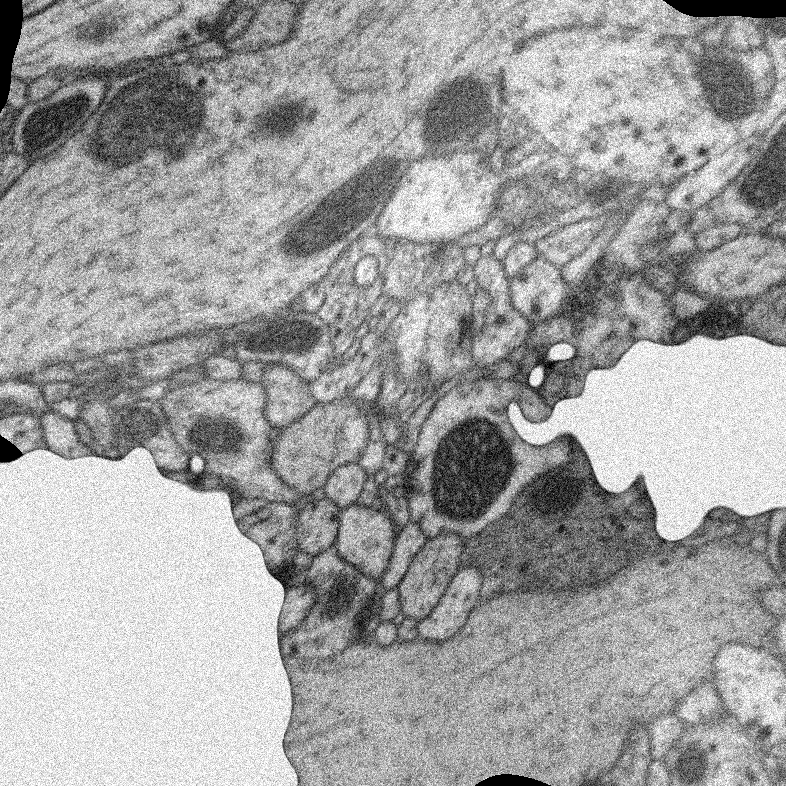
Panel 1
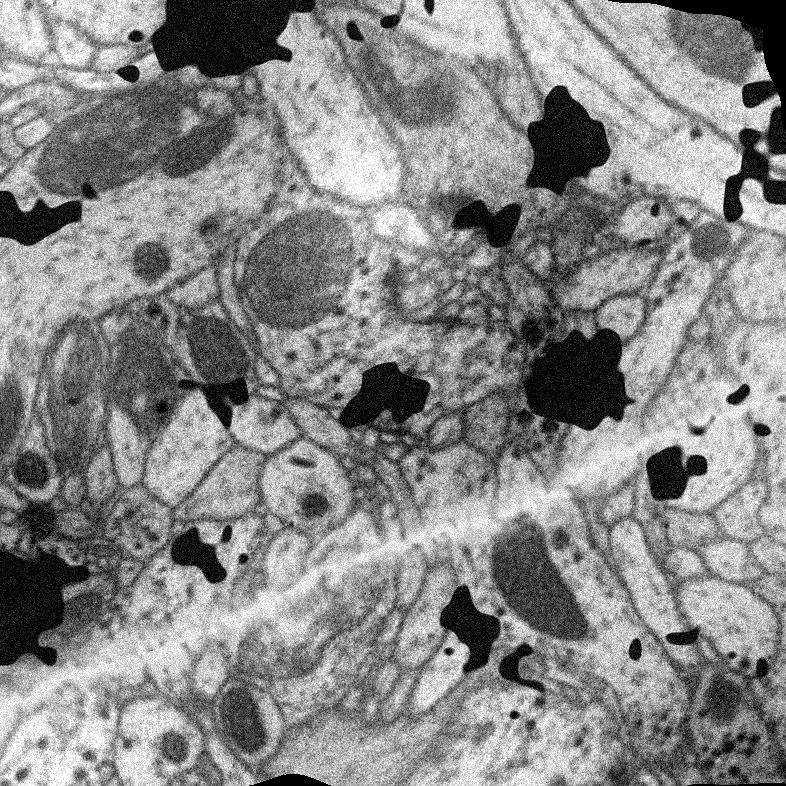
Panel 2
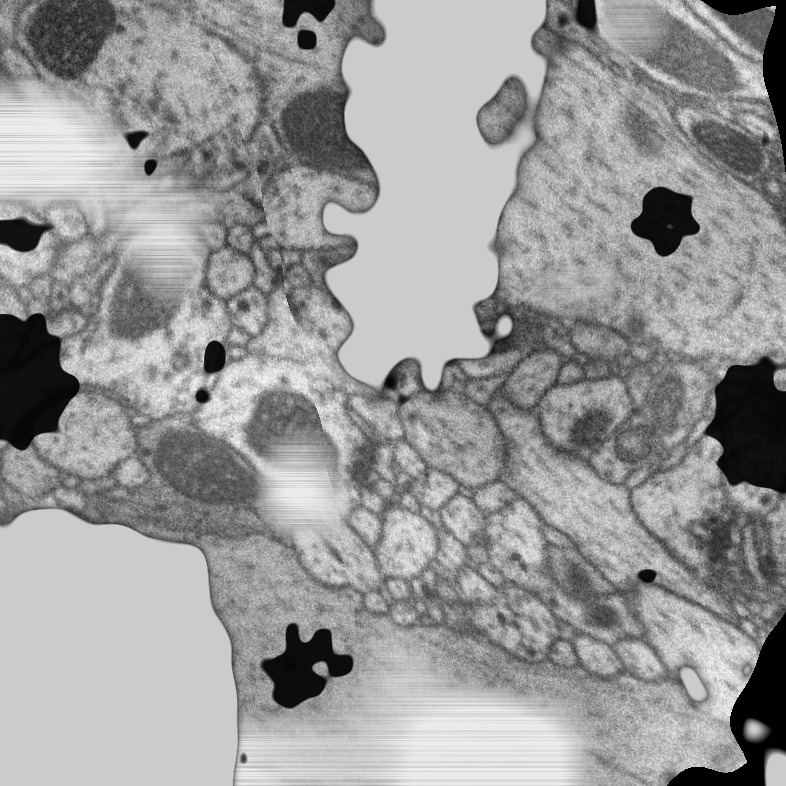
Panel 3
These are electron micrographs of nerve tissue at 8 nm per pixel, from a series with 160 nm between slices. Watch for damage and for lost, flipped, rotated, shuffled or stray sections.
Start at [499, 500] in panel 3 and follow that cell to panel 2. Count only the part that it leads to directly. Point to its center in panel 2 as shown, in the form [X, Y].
[199, 432]

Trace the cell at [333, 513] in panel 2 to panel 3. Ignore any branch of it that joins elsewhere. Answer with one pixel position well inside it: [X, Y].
[408, 541]

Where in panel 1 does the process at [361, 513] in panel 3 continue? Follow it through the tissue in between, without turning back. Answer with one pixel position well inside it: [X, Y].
[408, 543]

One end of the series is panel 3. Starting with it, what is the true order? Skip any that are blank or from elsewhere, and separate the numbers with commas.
3, 1, 2

